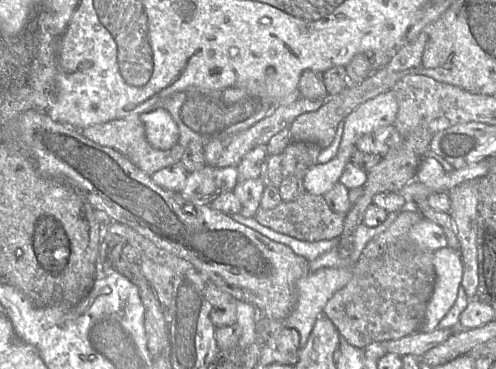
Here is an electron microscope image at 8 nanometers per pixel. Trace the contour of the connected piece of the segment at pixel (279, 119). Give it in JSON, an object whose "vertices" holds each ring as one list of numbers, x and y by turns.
{"vertices":[[300,97,298,100,287,106,275,106,267,116,252,125,250,128,231,135,225,139,215,139,203,146,203,153,207,165,217,168,229,166,237,167,244,155,259,145,267,145,270,139,286,127,301,114,318,110,325,103,325,99,310,100]]}

